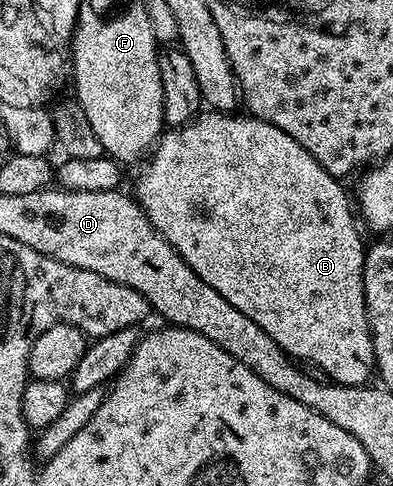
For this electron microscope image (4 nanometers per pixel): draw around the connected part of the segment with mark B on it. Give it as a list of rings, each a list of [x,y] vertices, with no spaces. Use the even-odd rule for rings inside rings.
[[[204,111],[195,119],[169,128],[156,141],[151,150],[152,158],[145,163],[144,170],[141,171],[140,178],[136,181],[134,200],[153,228],[168,241],[170,247],[174,247],[174,251],[180,253],[184,262],[205,283],[214,287],[214,291],[218,291],[218,295],[222,295],[222,299],[226,299],[231,305],[238,307],[238,311],[242,311],[242,315],[254,319],[254,323],[258,323],[258,327],[262,327],[262,331],[266,331],[266,335],[270,335],[270,339],[274,339],[274,343],[278,343],[278,347],[285,349],[289,357],[299,359],[301,362],[313,361],[321,369],[319,372],[337,385],[363,386],[369,380],[367,377],[373,376],[374,362],[372,359],[372,337],[368,334],[368,316],[364,302],[366,245],[363,245],[358,238],[352,237],[356,233],[357,218],[348,216],[354,213],[353,206],[352,209],[348,206],[348,197],[344,194],[343,187],[332,178],[335,176],[329,170],[321,167],[297,141],[290,139],[290,135],[286,135],[286,131],[251,115],[235,117],[236,115],[232,111]]]

